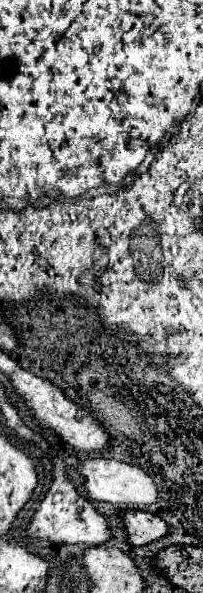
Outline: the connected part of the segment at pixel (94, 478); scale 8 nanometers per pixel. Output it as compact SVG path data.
M96 457L96 459L84 459L78 463L76 467L78 475L84 479L84 489L86 495L94 501L108 501L108 503L118 503L118 505L148 505L160 499L158 489L154 485L154 481L150 479L150 475L136 465L128 465L116 459L104 459L104 457Z

